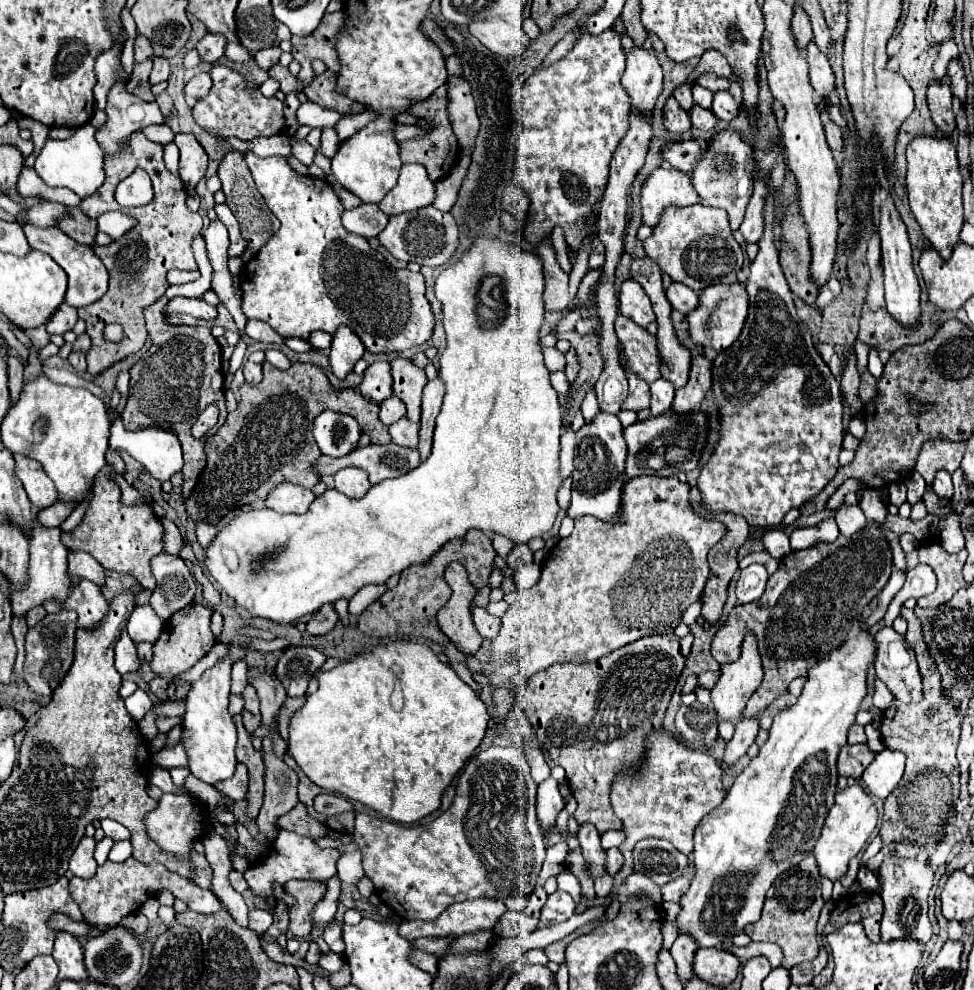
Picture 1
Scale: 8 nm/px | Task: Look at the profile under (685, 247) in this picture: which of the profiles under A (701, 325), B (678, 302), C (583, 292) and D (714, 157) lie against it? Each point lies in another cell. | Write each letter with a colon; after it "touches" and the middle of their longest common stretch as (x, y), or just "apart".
A: touches (717, 283)
B: touches (686, 285)
C: apart
D: touches (722, 209)

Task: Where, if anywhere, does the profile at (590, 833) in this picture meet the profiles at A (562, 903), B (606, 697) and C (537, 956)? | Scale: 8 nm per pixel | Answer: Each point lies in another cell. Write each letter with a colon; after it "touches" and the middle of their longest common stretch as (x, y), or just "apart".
A: apart
B: touches (591, 824)
C: apart

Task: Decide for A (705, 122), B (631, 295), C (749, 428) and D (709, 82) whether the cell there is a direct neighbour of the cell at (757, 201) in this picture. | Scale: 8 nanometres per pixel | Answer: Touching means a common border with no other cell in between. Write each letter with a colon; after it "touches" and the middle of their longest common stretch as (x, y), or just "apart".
A: apart
B: apart
C: touches (763, 212)
D: apart

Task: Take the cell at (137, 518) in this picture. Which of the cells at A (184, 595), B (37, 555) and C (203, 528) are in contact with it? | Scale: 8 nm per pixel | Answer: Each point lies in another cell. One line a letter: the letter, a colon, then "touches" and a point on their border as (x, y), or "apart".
A: touches (151, 571)
B: touches (62, 542)
C: apart

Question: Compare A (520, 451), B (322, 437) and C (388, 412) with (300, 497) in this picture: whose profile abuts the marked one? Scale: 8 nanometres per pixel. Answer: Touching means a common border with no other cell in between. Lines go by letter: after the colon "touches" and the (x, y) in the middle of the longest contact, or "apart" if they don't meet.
A: touches (291, 512)
B: apart
C: apart

